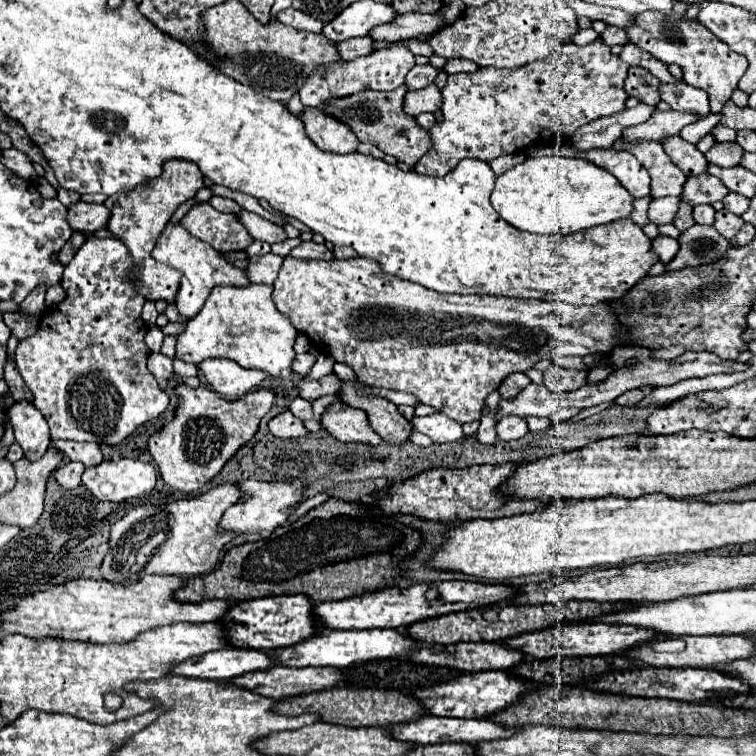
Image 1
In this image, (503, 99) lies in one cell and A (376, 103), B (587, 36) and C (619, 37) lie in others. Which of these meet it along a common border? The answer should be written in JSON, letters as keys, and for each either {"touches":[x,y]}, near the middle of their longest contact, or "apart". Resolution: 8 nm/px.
{"A":{"touches":[427,150]},"B":{"touches":[584,45]},"C":{"touches":[604,42]}}

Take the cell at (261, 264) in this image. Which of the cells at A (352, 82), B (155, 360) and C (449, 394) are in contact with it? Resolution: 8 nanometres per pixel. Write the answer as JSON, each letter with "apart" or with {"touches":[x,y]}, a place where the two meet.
{"A":"apart","B":"apart","C":{"touches":[278,271]}}

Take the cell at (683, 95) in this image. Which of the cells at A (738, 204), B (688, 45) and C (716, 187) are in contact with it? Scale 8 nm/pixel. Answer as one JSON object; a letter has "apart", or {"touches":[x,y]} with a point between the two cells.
{"A":"apart","B":{"touches":[701,89]},"C":"apart"}

